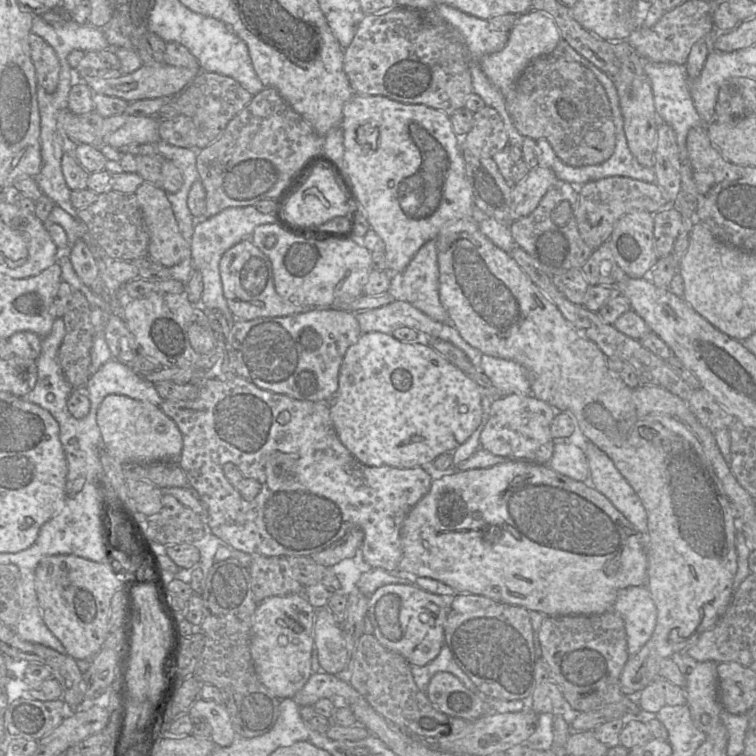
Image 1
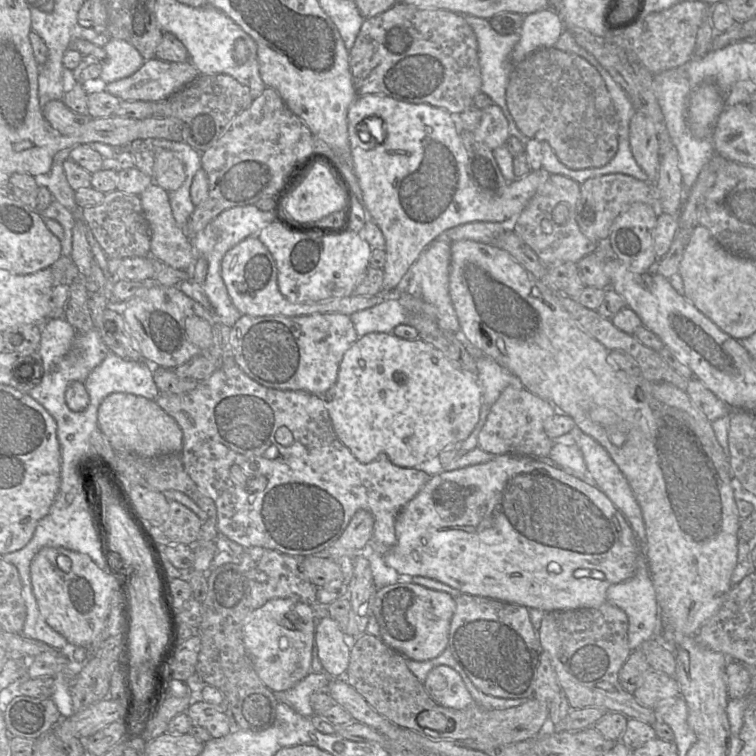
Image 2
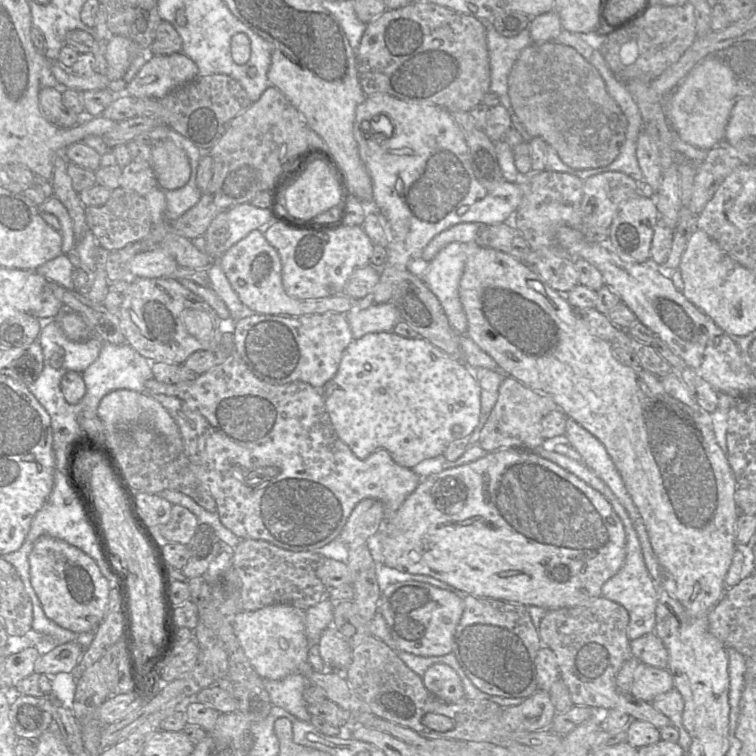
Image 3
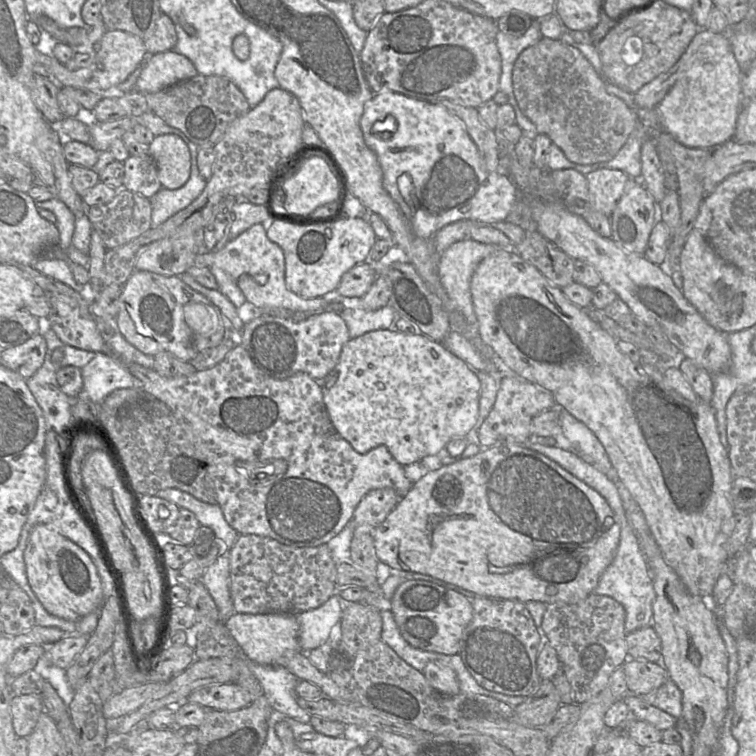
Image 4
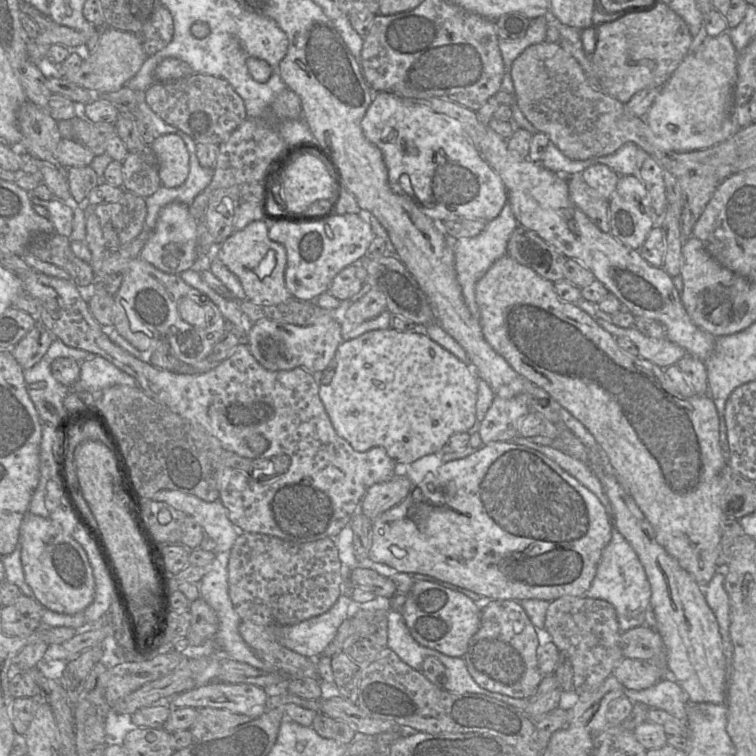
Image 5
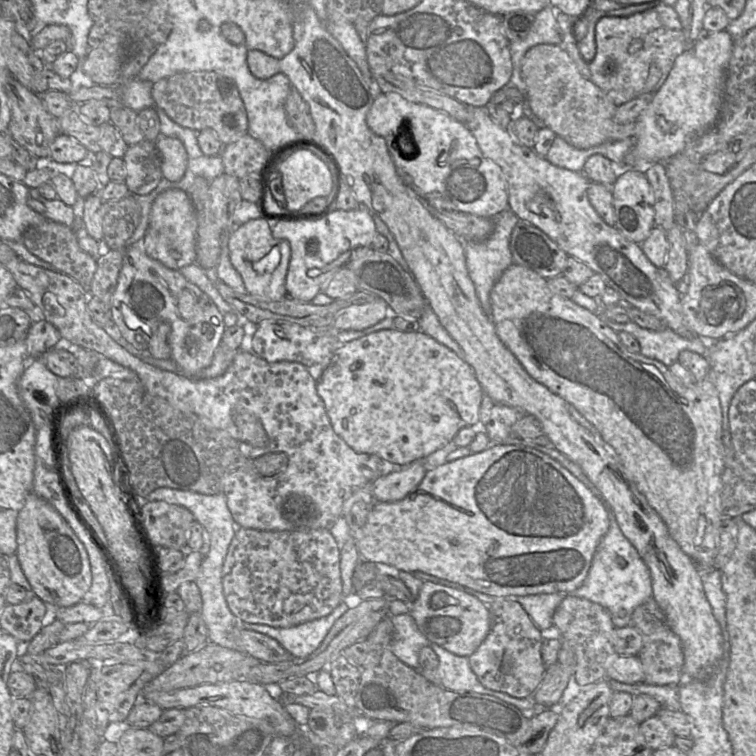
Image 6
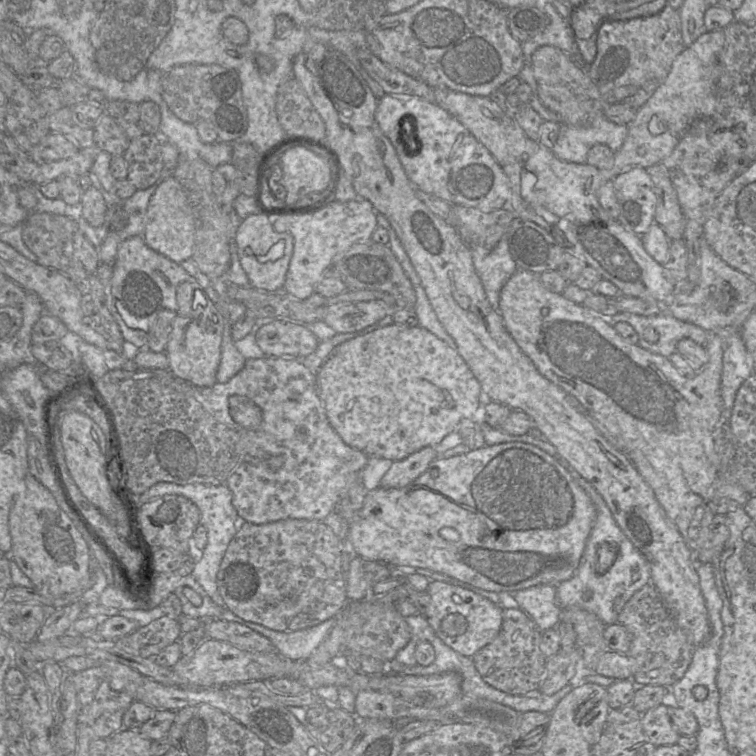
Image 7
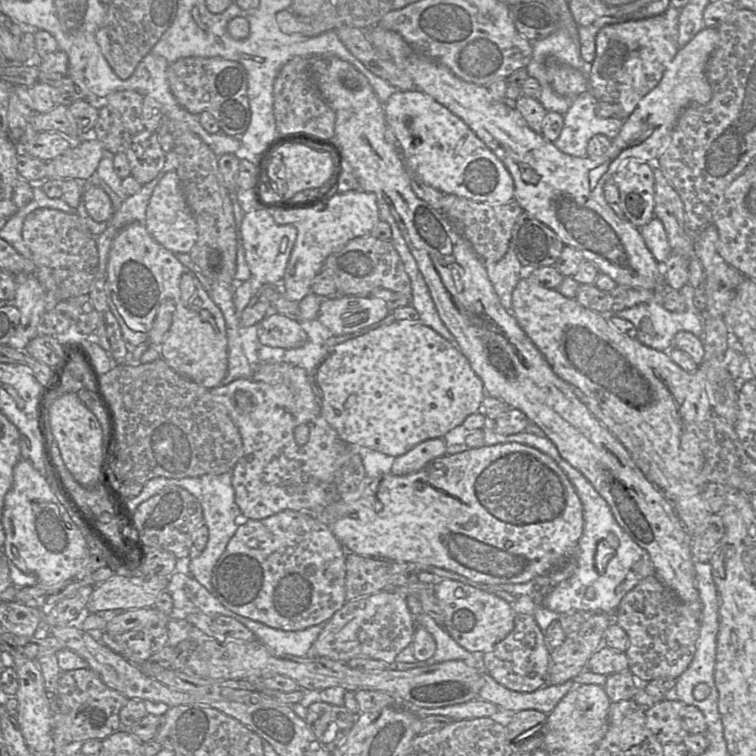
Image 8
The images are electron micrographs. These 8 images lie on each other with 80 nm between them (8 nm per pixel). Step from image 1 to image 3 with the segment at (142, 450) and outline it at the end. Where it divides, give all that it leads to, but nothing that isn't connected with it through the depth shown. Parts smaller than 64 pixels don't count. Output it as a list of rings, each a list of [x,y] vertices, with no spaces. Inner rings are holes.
[[[125,389],[112,391],[100,401],[97,416],[104,426],[139,428],[139,423],[145,422],[149,425],[143,428],[145,431],[167,439],[181,438],[171,415],[145,393]]]

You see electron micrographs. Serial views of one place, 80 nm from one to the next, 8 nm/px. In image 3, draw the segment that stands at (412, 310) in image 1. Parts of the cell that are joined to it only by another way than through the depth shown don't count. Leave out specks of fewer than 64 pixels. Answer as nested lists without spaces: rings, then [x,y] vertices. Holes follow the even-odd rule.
[[[370,297],[356,300],[356,307],[345,314],[353,339],[374,332],[389,332],[401,320],[392,302],[374,304]]]

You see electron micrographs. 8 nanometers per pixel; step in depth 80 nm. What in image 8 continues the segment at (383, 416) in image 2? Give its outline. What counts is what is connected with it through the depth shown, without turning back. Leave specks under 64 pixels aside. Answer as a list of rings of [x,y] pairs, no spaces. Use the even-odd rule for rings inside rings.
[[[394,321],[393,323],[377,328],[363,336],[345,341],[328,349],[326,357],[320,362],[311,375],[313,390],[318,397],[322,414],[328,424],[334,428],[339,436],[347,443],[366,447],[371,450],[399,457],[407,453],[419,443],[435,438],[443,438],[450,430],[462,425],[463,421],[471,414],[481,411],[482,400],[486,395],[482,380],[475,374],[467,358],[459,348],[435,332],[432,328],[417,321]]]

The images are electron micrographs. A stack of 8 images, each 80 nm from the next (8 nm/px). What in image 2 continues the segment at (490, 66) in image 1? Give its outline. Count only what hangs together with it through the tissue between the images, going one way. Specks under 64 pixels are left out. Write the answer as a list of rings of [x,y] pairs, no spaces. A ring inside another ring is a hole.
[[[551,7],[524,15],[520,39],[511,53],[513,64],[524,60],[529,54],[540,49],[553,47],[565,26],[559,13]]]

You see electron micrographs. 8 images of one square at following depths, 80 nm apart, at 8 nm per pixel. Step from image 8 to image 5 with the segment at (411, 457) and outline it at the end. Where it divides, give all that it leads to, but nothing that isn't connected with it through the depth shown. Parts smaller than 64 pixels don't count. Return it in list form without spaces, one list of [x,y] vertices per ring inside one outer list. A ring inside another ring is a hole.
[[[395,476],[386,482],[371,486],[364,495],[360,512],[370,520],[402,502],[408,495],[412,484],[406,476]]]

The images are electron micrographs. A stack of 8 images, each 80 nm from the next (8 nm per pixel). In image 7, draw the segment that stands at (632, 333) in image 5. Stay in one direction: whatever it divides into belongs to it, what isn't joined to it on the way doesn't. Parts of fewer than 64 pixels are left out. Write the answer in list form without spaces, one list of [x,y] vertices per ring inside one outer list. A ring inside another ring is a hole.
[[[662,304],[662,312],[660,312],[657,315],[653,316],[641,316],[633,313],[627,313],[627,312],[619,312],[615,315],[598,315],[602,320],[604,320],[606,323],[614,326],[618,322],[625,322],[629,325],[631,325],[635,331],[638,334],[638,345],[652,353],[669,357],[676,351],[677,343],[683,339],[683,338],[690,338],[693,341],[695,341],[697,344],[702,345],[705,347],[705,343],[707,340],[708,332],[702,329],[701,327],[684,322],[681,320],[676,319],[673,317],[668,311],[663,311],[663,304]],[[653,328],[655,329],[659,334],[659,339],[656,343],[650,343],[648,342],[644,337],[644,331],[647,329]]]

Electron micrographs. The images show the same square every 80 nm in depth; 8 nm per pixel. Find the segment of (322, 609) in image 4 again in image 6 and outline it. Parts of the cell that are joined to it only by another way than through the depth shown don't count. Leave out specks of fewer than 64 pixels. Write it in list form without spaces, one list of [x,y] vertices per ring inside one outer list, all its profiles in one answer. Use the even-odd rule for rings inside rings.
[[[341,601],[327,616],[288,628],[246,623],[237,617],[237,629],[252,630],[275,639],[292,657],[307,658],[321,645],[334,623],[347,612]]]

